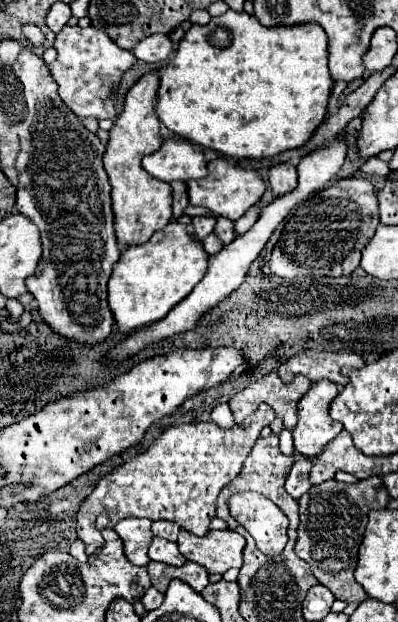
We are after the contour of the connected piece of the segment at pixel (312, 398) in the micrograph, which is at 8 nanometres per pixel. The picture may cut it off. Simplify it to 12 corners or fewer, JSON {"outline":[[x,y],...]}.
{"outline":[[318,380],[298,402],[294,450],[316,458],[342,432],[328,414],[338,386]]}

